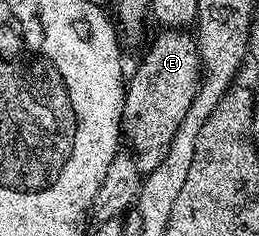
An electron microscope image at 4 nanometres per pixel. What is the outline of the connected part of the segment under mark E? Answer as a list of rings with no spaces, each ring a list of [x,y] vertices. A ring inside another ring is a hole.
[[[166,28],[162,35],[146,50],[146,55],[138,62],[134,75],[129,75],[126,86],[126,98],[122,101],[122,133],[125,141],[130,141],[129,153],[134,155],[138,169],[143,175],[150,174],[160,160],[164,160],[164,152],[172,144],[172,136],[176,136],[176,128],[184,121],[188,108],[192,108],[192,100],[198,91],[198,81],[202,78],[202,59],[198,57],[198,43],[178,28]]]

